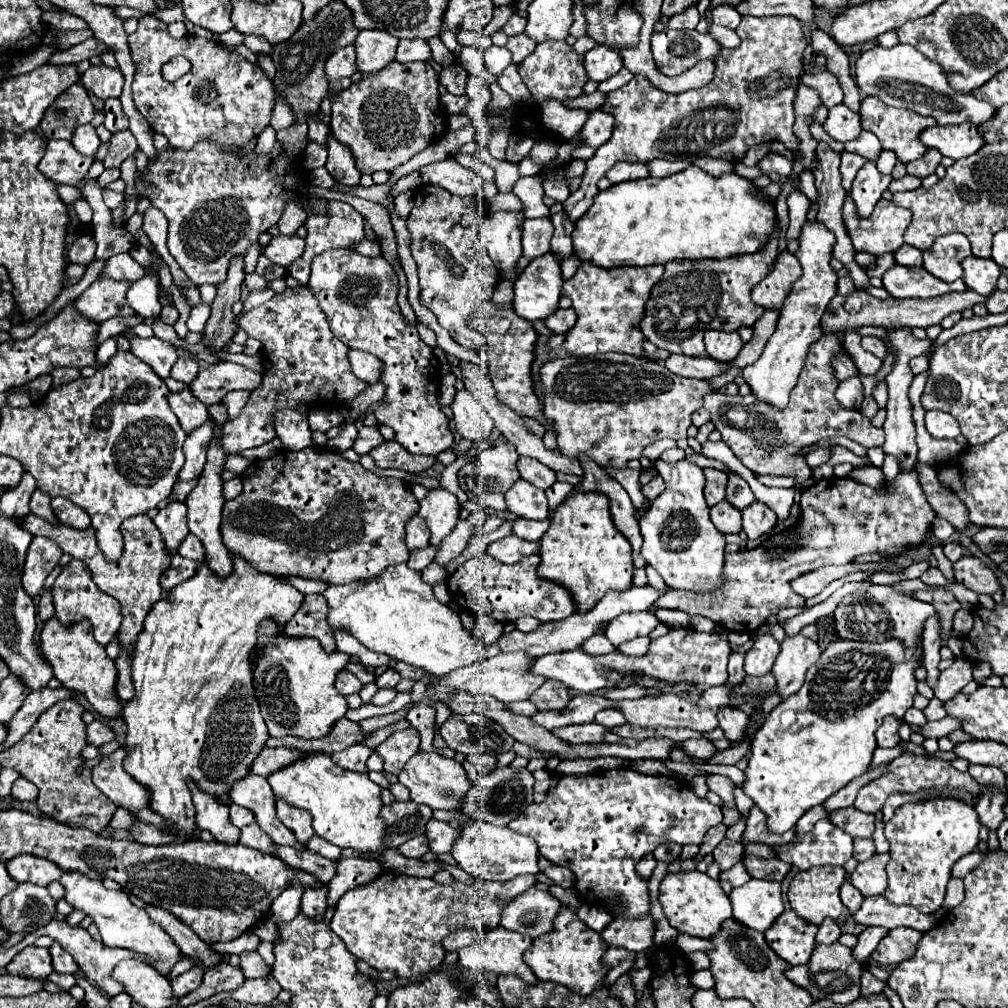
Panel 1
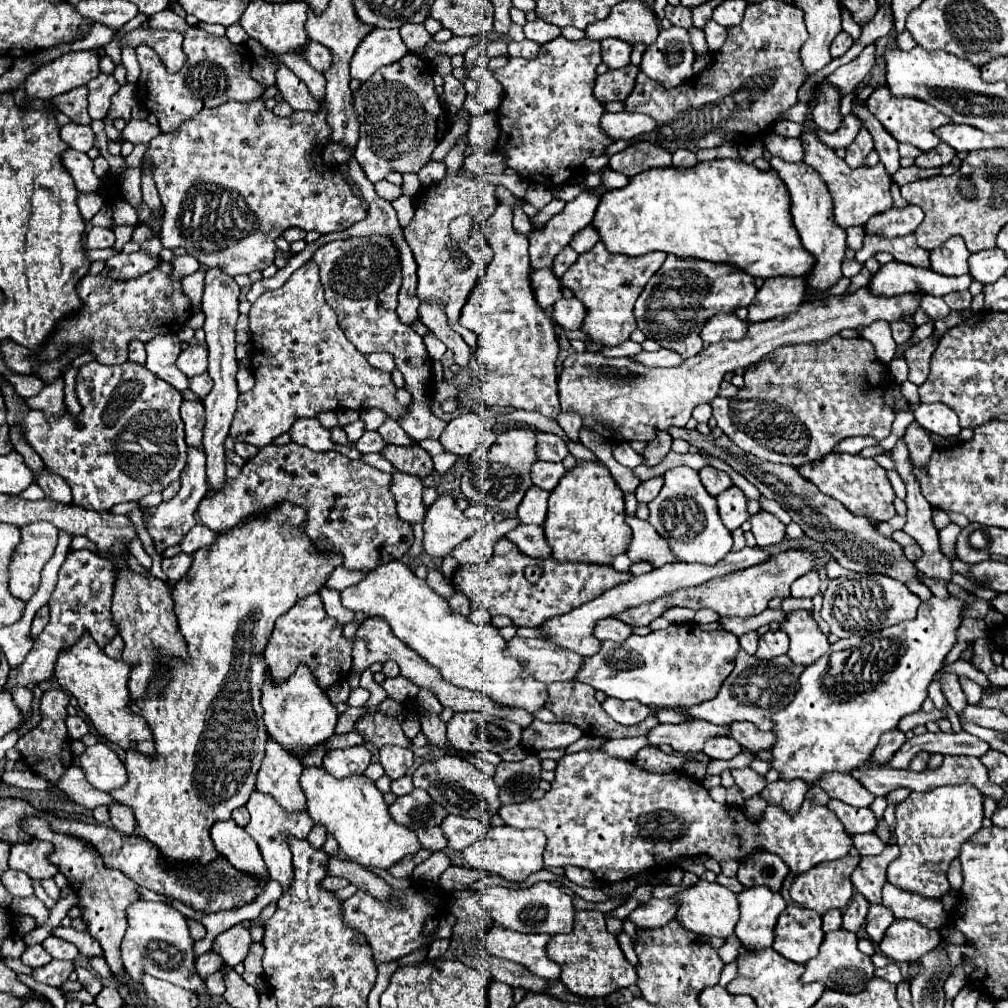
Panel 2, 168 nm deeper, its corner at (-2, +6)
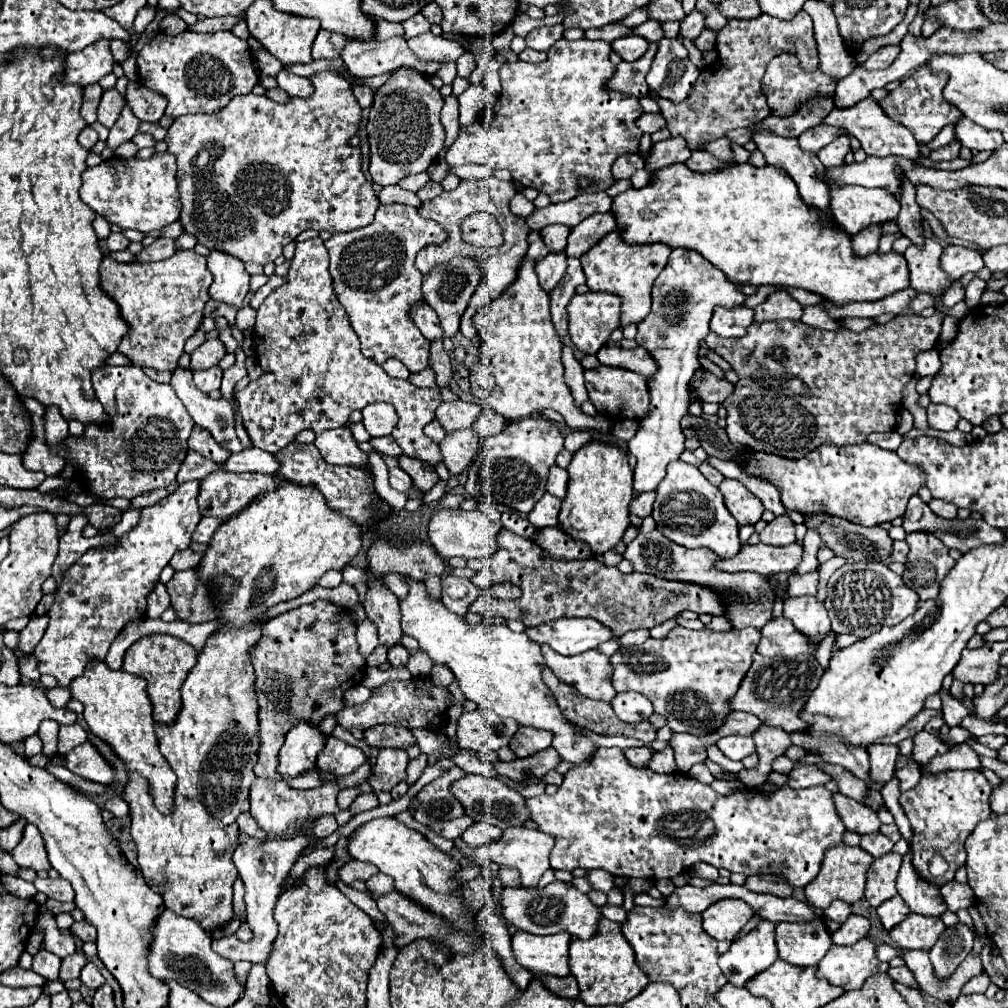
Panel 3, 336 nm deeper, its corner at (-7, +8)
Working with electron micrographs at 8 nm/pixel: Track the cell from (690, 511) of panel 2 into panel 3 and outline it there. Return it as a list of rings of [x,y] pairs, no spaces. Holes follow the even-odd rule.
[[[680,459],[668,465],[668,473],[656,489],[656,501],[652,517],[656,521],[656,529],[662,531],[664,537],[682,545],[682,547],[706,547],[720,555],[722,559],[734,557],[742,543],[738,539],[738,523],[728,513],[722,501],[722,493],[714,487],[698,467],[684,463]]]

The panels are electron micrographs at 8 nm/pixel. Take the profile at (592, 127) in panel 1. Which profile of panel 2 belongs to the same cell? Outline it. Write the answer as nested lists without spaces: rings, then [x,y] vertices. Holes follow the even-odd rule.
[[[603,113],[601,115],[601,131],[611,141],[633,139],[633,135],[653,131],[653,127],[655,127],[655,121],[639,113]]]

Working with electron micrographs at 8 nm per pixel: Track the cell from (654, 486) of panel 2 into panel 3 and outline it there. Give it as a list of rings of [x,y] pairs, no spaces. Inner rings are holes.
[[[652,491],[652,493],[642,493],[642,495],[638,495],[632,503],[630,503],[630,513],[632,515],[638,515],[640,519],[644,519],[644,517],[648,517],[650,513],[652,513],[652,501],[656,499],[656,493]]]

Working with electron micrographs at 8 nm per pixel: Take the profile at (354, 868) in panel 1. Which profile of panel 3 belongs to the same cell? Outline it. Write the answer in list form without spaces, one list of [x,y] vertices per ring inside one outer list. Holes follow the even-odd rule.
[[[362,793],[362,795],[356,797],[356,801],[352,803],[350,811],[352,811],[352,813],[362,813],[362,811],[374,809],[376,805],[378,805],[378,797],[376,797],[376,793]]]

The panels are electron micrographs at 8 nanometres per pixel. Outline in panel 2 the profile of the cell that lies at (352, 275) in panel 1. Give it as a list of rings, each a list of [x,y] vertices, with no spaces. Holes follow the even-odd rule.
[[[351,237],[341,241],[331,241],[321,245],[313,253],[313,261],[319,267],[321,283],[325,287],[325,301],[339,317],[339,327],[347,339],[357,347],[357,351],[387,351],[395,357],[397,369],[405,377],[405,389],[411,393],[413,401],[401,415],[401,429],[415,441],[439,439],[445,431],[447,421],[441,421],[433,411],[433,359],[429,357],[423,337],[417,335],[409,325],[399,321],[395,313],[397,293],[401,283],[399,253],[387,239],[367,239]]]

